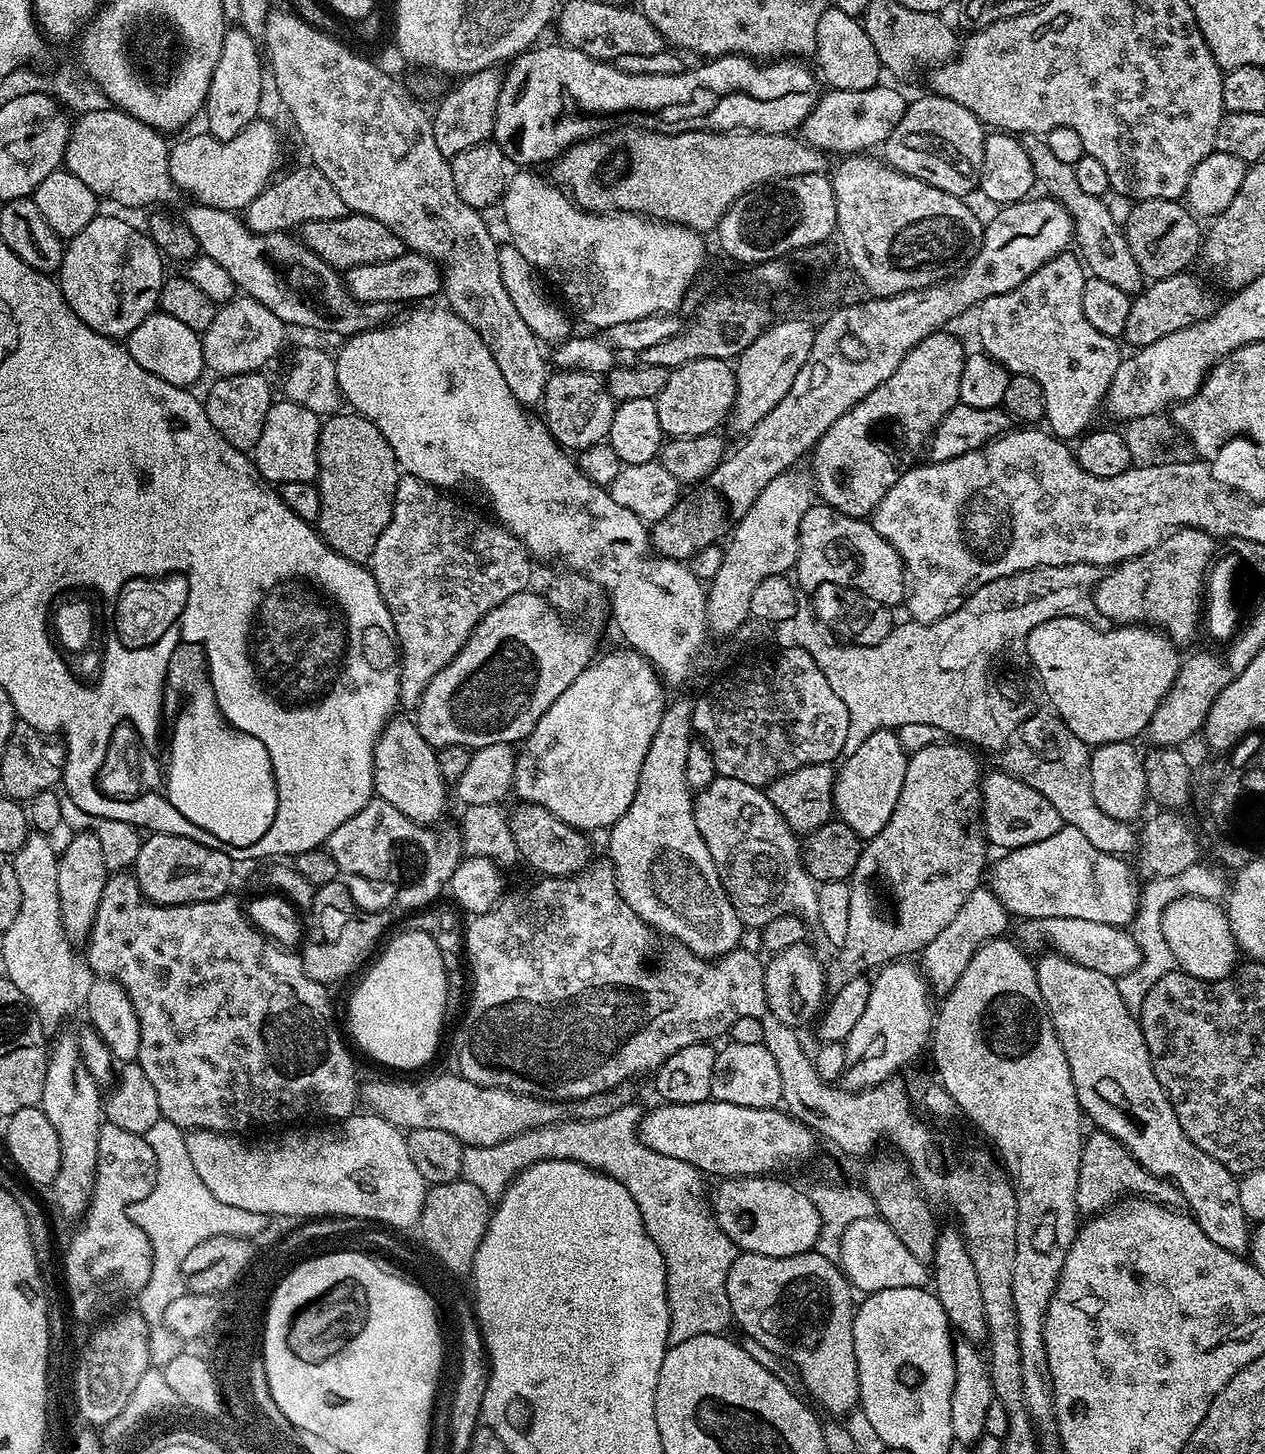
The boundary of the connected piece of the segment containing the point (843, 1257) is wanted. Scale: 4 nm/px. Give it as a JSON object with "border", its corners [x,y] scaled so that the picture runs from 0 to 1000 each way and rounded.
{"border":[[[692,836],[673,840],[664,848],[664,865],[662,871],[670,880],[671,884],[685,889],[708,886],[729,886],[734,882],[734,873],[716,857],[704,843]]]}

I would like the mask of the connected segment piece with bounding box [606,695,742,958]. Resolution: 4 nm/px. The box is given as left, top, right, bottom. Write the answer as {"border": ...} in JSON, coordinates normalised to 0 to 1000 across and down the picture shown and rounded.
{"border":[[[546,478],[538,479],[535,481],[529,481],[526,483],[517,510],[514,516],[511,516],[511,524],[508,524],[508,532],[504,532],[504,543],[501,543],[501,552],[498,552],[498,557],[495,557],[495,560],[492,560],[492,563],[489,563],[489,565],[480,573],[479,589],[484,592],[487,609],[495,623],[501,626],[508,635],[516,642],[532,644],[535,650],[544,652],[550,657],[568,659],[586,649],[587,636],[582,630],[582,624],[571,609],[564,590],[561,590],[561,585],[558,585],[558,579],[555,579],[555,574],[552,574],[547,559],[549,545],[543,539],[542,517],[549,510],[548,483]]]}

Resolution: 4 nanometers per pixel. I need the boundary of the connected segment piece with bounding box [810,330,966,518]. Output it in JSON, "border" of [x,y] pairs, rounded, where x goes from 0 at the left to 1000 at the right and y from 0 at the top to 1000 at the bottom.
{"border":[[[744,227],[726,235],[704,260],[650,298],[640,317],[643,336],[651,346],[670,355],[689,356],[721,316],[731,310],[737,298],[759,274],[757,263],[760,263],[764,239],[751,229]]]}

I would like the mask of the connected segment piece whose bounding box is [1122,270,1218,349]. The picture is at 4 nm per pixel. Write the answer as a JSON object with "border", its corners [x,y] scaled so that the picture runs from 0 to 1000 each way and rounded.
{"border":[[[937,186],[925,191],[910,193],[896,206],[893,217],[890,219],[890,227],[887,232],[889,237],[895,237],[896,240],[909,238],[909,235],[915,235],[915,232],[922,232],[922,230],[928,230],[928,227],[938,227],[938,224],[944,224],[958,217],[963,211],[963,206],[958,204],[955,198],[949,196],[945,190]]]}

